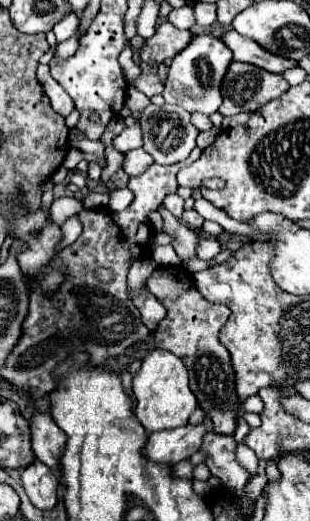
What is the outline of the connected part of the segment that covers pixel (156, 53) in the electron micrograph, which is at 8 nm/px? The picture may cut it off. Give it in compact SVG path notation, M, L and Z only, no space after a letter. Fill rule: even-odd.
M163 21L157 27L155 35L145 39L145 45L141 49L141 61L145 65L163 65L179 51L183 51L187 47L187 41L191 41L191 37L193 35L189 31L181 31L169 21Z

